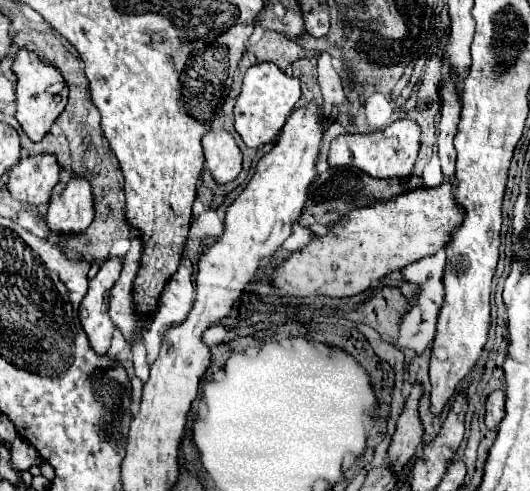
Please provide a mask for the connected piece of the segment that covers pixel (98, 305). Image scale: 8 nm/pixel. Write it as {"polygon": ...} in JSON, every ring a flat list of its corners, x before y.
{"polygon":[[110,258,100,264,98,274,90,280,88,294,80,302,78,318,82,330,86,332,92,350,98,356,104,356,110,348,110,338,114,332,112,320,108,318,108,290,112,290,112,282,120,276,120,260]]}

